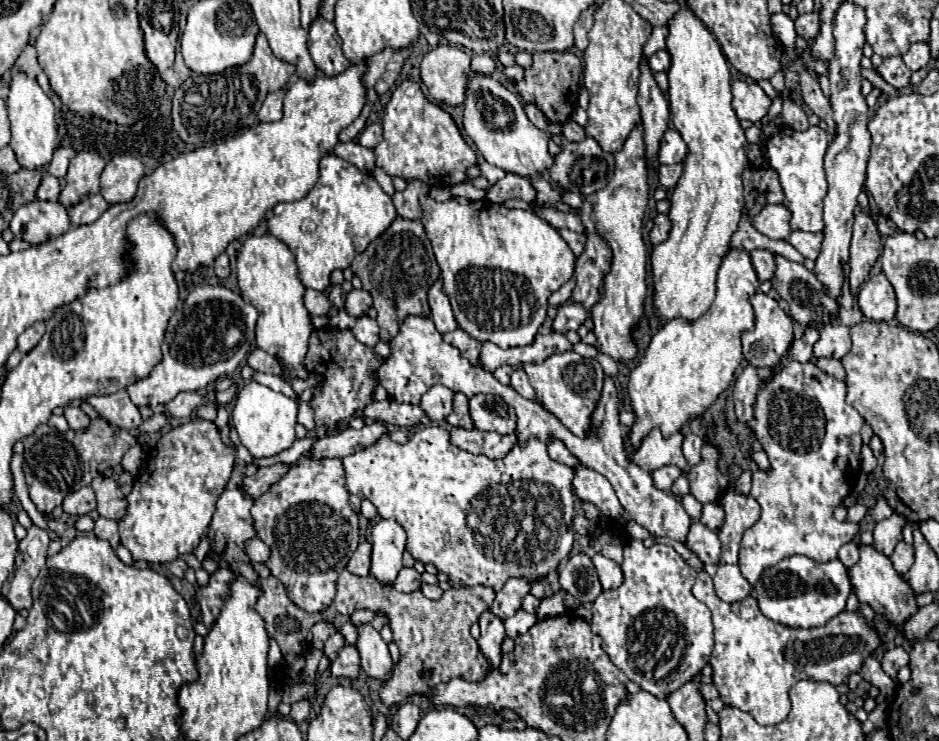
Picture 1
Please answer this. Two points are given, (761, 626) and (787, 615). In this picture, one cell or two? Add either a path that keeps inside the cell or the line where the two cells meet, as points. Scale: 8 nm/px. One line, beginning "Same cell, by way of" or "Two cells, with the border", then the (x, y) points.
Two cells, with the border (751, 596), (758, 602), (762, 615), (792, 629), (823, 627), (828, 624), (828, 621), (839, 616), (845, 610)

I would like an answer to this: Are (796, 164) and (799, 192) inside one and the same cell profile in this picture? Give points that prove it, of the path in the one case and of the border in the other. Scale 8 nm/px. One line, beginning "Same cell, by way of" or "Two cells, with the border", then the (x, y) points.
Same cell, by way of (785, 177)

